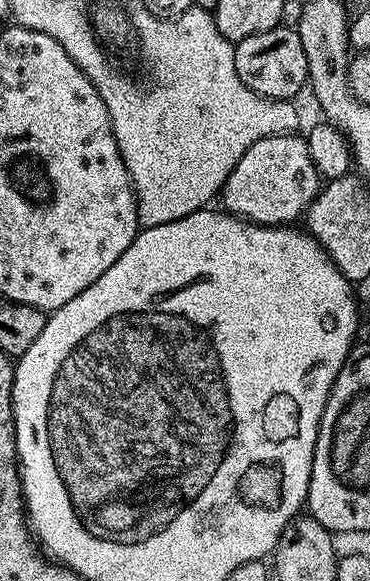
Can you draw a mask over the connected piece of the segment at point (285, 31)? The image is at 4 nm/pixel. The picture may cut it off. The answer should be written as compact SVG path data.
M279 25L264 33L252 33L252 37L244 37L234 44L234 60L236 73L240 73L240 81L248 85L258 95L269 99L293 100L301 93L302 87L308 83L308 57L304 57L304 45L300 45L300 37L293 26Z

